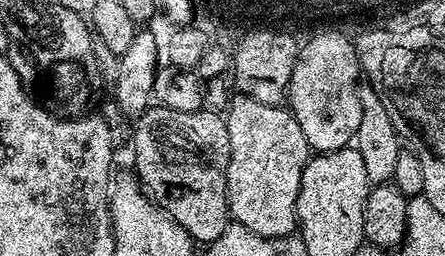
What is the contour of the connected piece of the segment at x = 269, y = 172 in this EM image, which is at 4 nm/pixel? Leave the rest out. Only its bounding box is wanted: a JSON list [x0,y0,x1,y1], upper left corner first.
[225,97,311,239]

